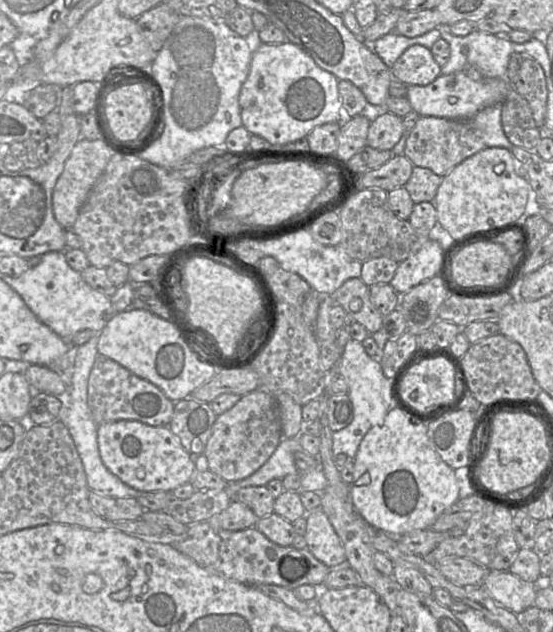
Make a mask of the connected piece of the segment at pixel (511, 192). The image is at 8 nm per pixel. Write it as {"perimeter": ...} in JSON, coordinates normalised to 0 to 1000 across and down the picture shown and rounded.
{"perimeter":[[[877,233],[823,263],[790,301],[783,318],[790,334],[790,350],[821,378],[852,367],[919,358],[924,351],[946,350],[955,312],[962,305],[958,291],[933,274],[924,241],[908,233]]]}

